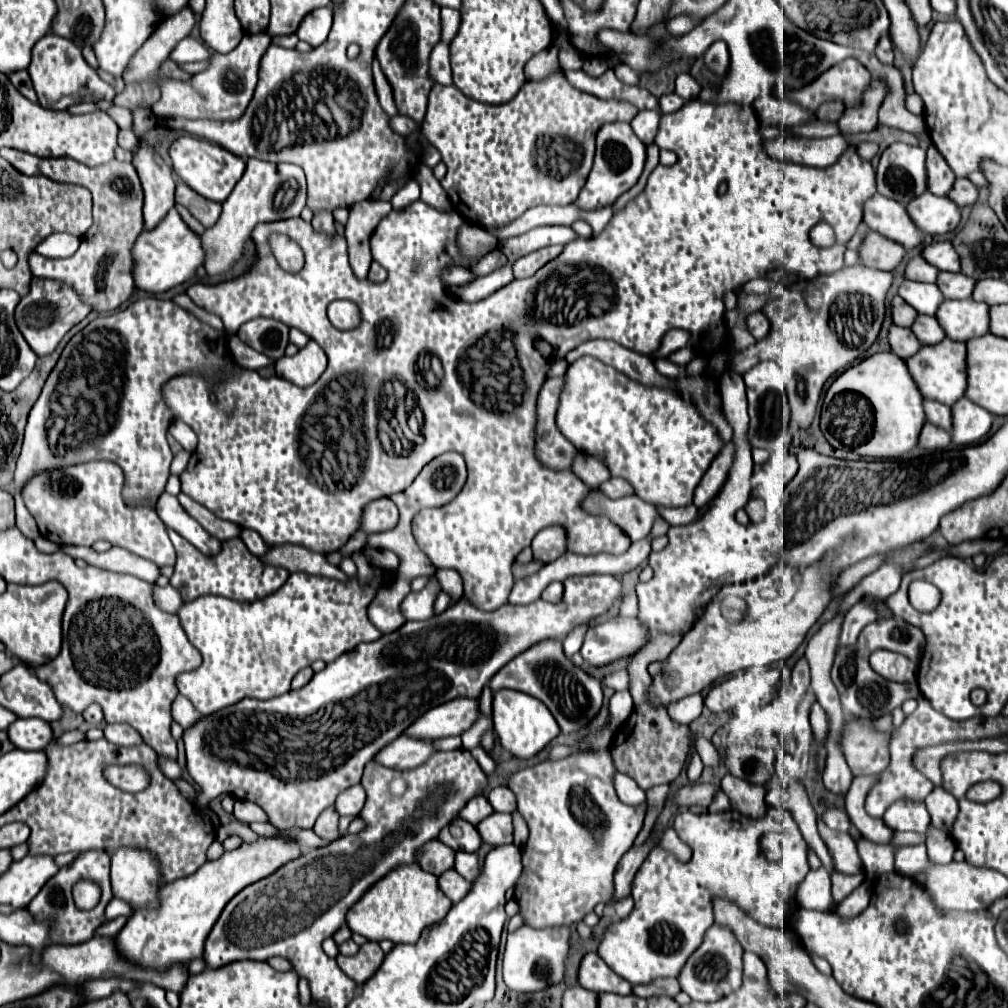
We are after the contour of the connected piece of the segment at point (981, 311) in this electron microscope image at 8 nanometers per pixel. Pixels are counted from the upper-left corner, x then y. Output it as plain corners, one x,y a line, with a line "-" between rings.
944,300
938,308
936,320
950,340
968,342
972,338
988,334
988,306
984,302
968,300

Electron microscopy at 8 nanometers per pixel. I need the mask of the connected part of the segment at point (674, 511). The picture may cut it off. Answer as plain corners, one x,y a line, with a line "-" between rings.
690,504
690,506
682,506
682,508
656,506
656,510
658,510
658,514
660,514
666,522
670,522
670,526
690,524
690,522
696,518
696,514
698,514
698,510
696,510
692,504

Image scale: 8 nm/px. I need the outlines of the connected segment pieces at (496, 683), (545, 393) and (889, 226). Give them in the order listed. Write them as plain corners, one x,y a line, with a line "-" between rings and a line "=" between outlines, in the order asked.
548,638
546,642
538,642
538,646
532,646
530,650
518,654
518,658
512,658
500,670
500,674
490,678
490,688
492,690
512,688
542,700
556,718
560,730
566,734
580,730
586,722
590,722
598,714
602,706
602,686
598,678
590,678
590,674
574,666
572,660
566,658
562,642
554,642
552,638
=
548,378
540,390
538,398
538,424
536,424
536,454
538,460
554,470
566,470
572,466
572,458
576,454
574,446
566,438
558,426
554,426
554,410
558,410
558,394
562,392
562,378
=
874,194
874,198
868,198
862,210
864,222
870,230
880,232
882,236
898,242
906,250
918,246
924,238
924,234
910,220
906,208
882,194

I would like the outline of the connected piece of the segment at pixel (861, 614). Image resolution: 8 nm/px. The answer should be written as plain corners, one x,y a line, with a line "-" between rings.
854,604
844,618
842,624
842,632
840,632
840,646
844,644
854,644
858,634
862,632
862,628
870,622
874,622
878,618
878,614
874,614
874,610
870,610
870,606
864,604

